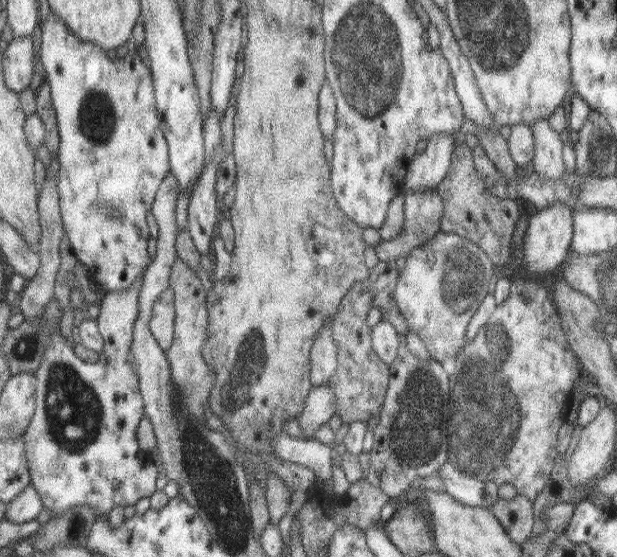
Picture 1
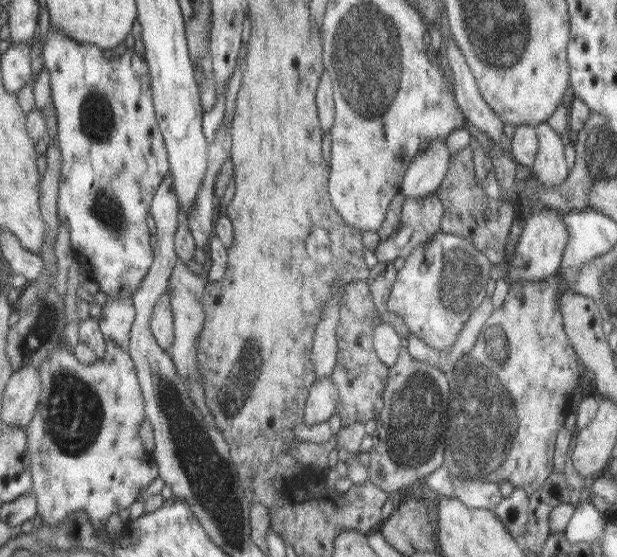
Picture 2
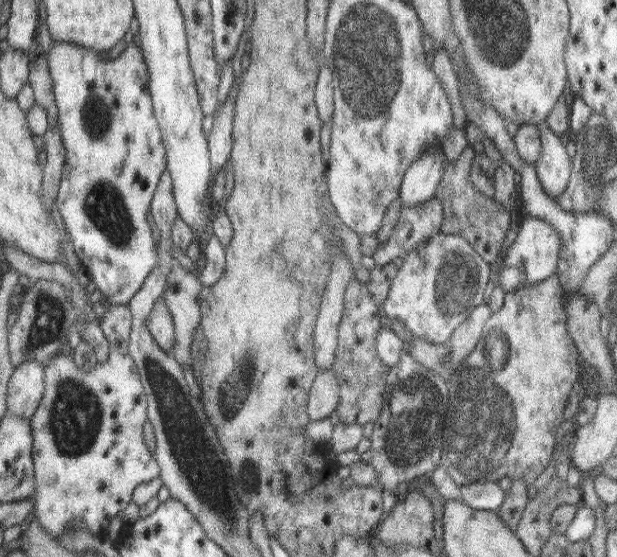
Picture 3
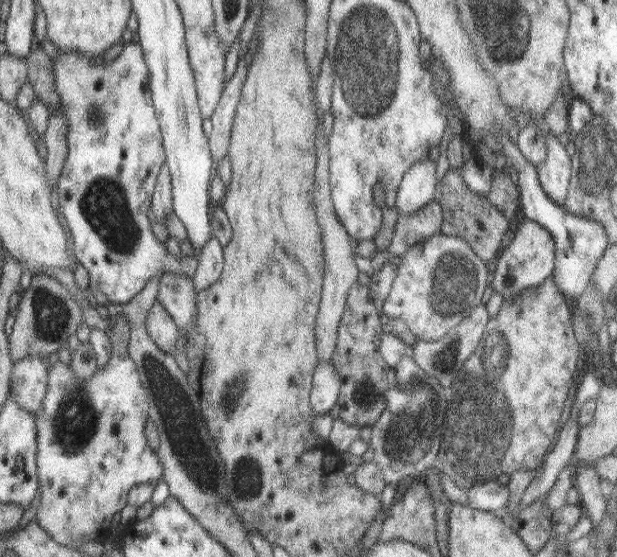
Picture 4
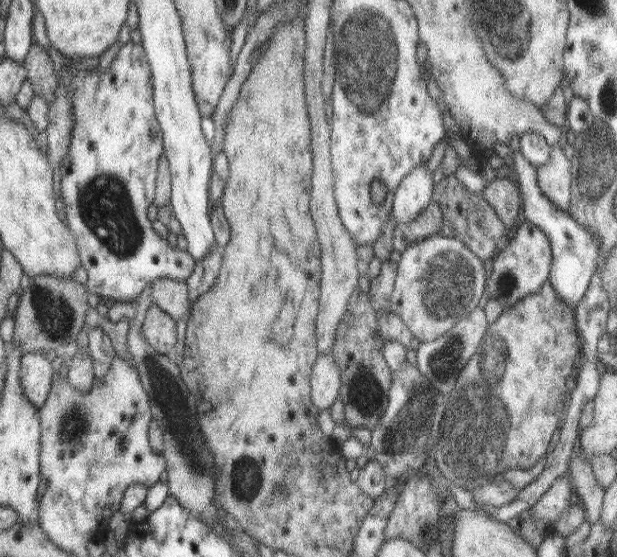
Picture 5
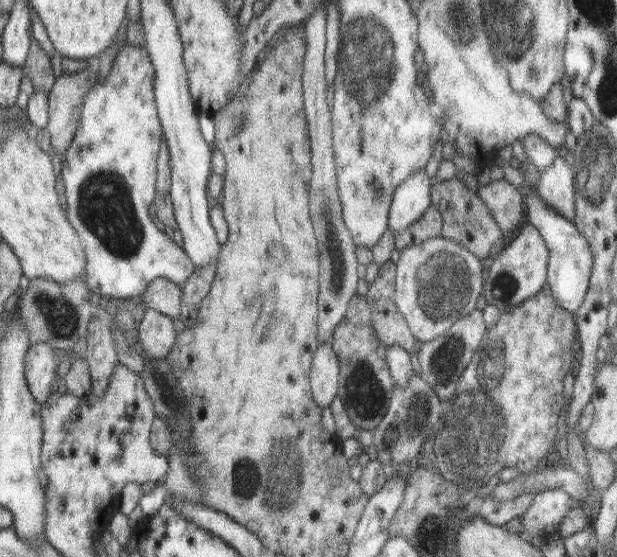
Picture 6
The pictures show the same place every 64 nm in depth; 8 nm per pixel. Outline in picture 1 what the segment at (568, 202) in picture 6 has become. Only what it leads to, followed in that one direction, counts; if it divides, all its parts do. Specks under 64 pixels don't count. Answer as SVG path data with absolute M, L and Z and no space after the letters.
M535 120L529 126L535 138L535 148L533 148L535 172L539 172L545 180L563 178L563 172L565 172L565 166L561 160L563 142L559 140L559 132L551 128L549 120Z

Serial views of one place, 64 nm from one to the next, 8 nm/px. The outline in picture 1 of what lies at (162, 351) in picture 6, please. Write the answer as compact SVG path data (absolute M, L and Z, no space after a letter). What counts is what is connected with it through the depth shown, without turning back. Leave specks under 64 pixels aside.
M167 288L159 300L153 304L153 316L149 320L149 330L153 338L159 342L161 350L171 348L175 342L175 294L171 288Z

